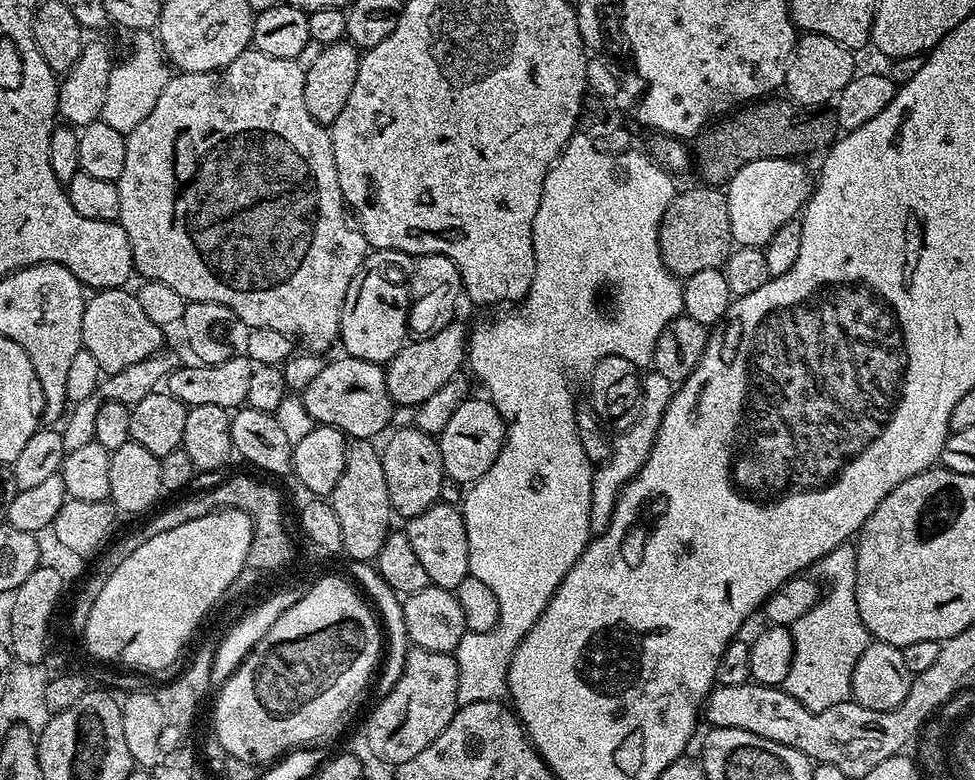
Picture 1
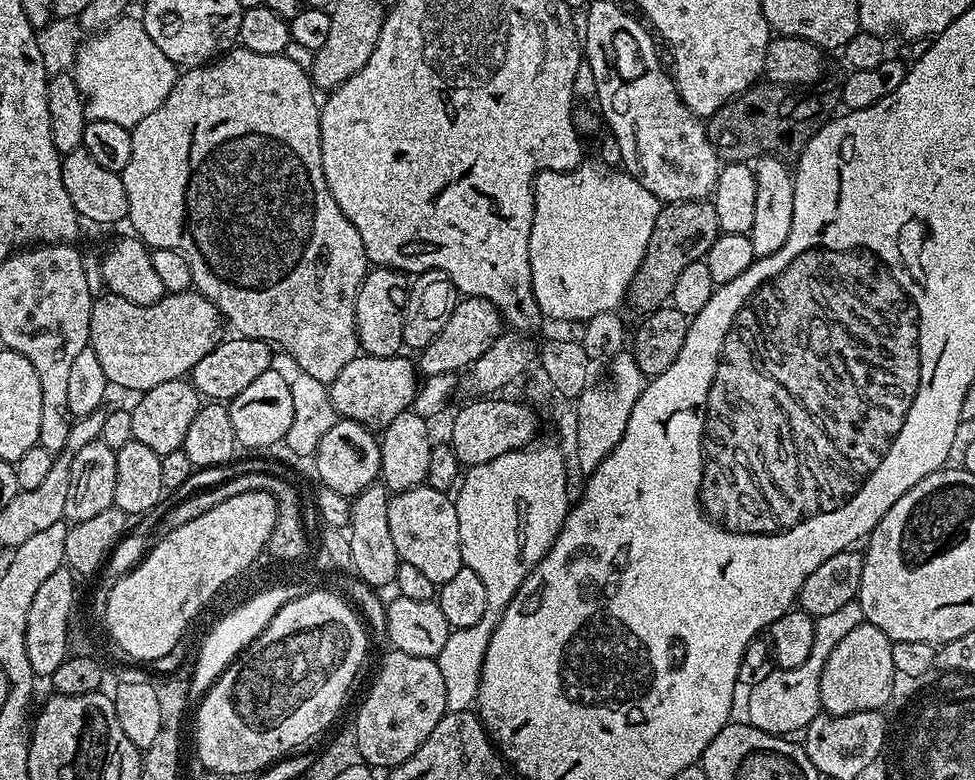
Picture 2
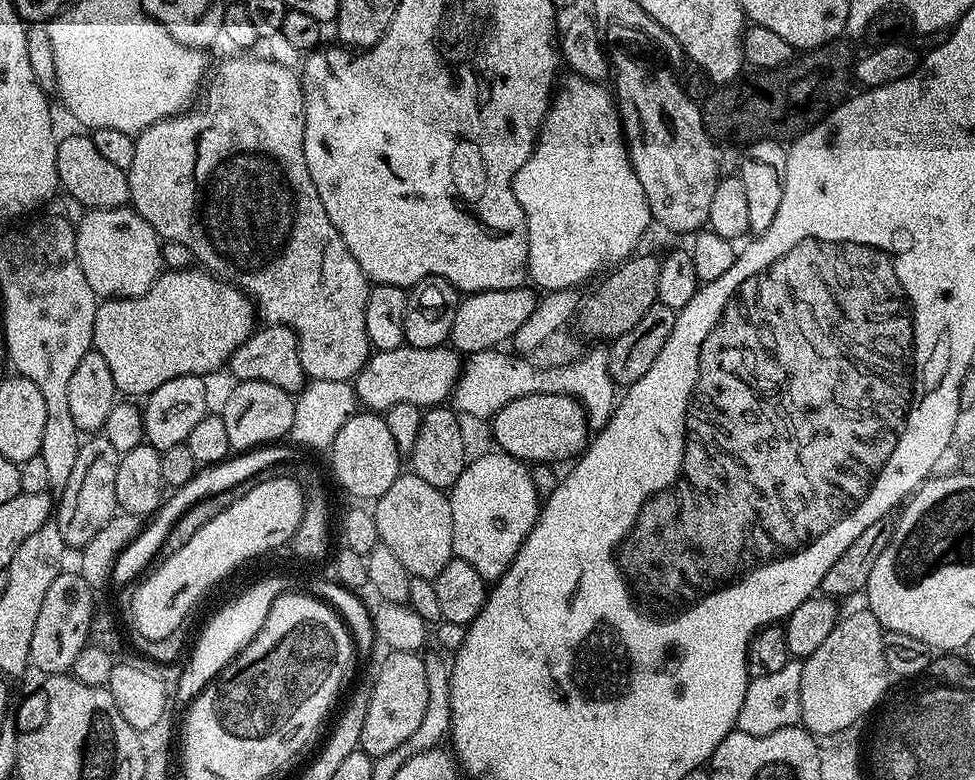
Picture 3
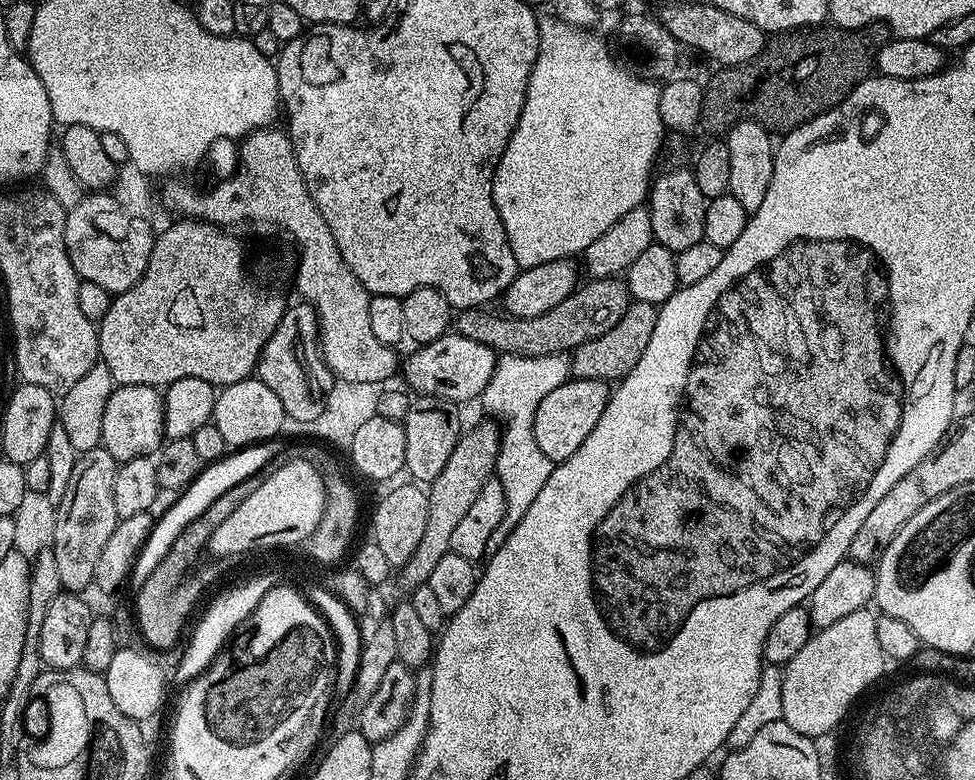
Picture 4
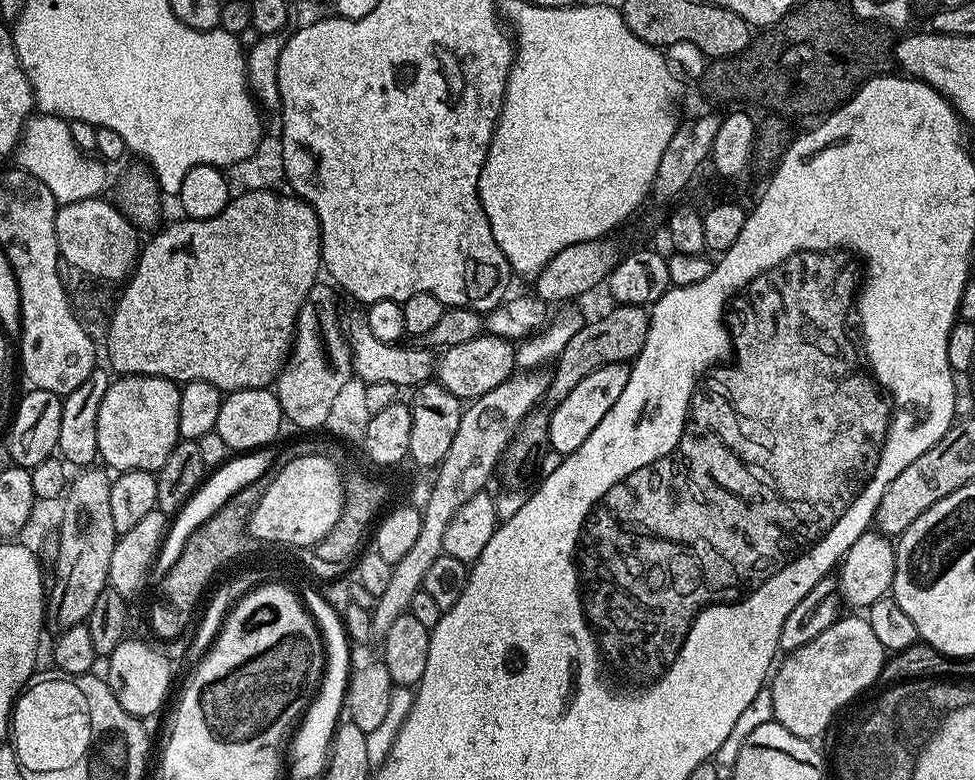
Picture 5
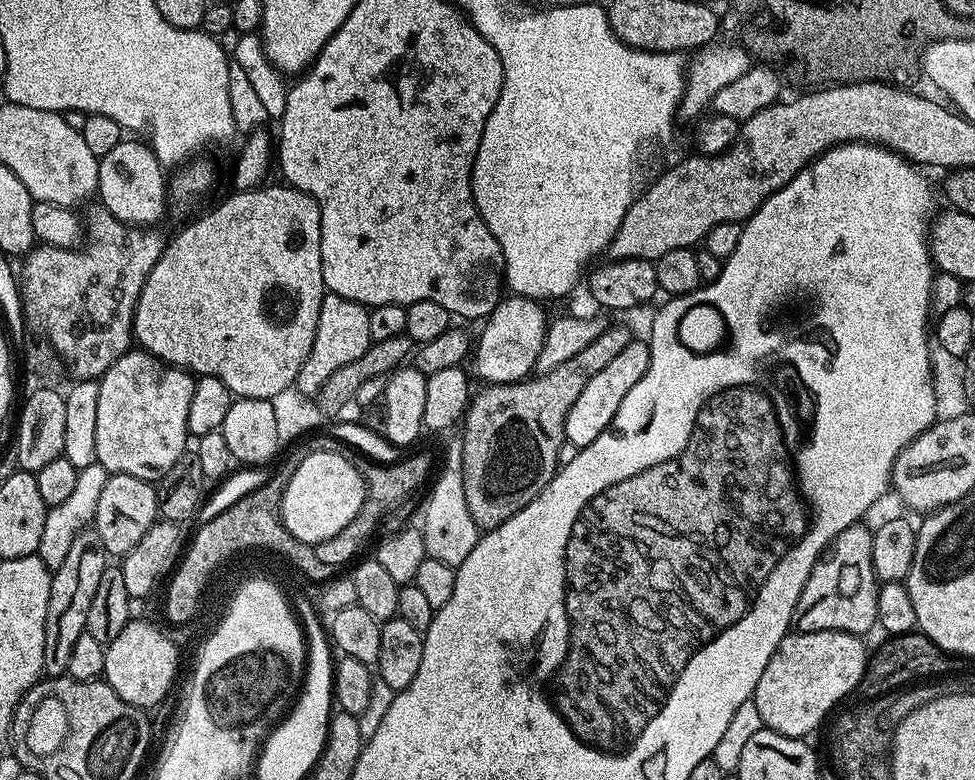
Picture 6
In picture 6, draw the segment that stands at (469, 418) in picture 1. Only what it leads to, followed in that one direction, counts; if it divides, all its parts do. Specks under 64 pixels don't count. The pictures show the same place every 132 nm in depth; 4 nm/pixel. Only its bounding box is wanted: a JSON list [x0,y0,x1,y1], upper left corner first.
[564,338,650,450]

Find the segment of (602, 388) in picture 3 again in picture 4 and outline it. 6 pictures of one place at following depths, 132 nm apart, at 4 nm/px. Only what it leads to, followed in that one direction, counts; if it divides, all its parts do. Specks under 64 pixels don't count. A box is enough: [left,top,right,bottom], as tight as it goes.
[478,354,570,450]

